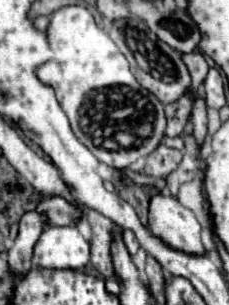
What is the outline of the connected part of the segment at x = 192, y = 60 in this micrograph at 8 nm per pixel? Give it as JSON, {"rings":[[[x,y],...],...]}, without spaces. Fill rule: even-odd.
{"rings":[[[189,52],[189,54],[183,54],[181,58],[183,58],[183,62],[189,70],[189,76],[191,76],[191,88],[189,90],[191,90],[191,94],[195,94],[199,90],[199,86],[203,84],[209,66],[207,66],[201,52]]]}

